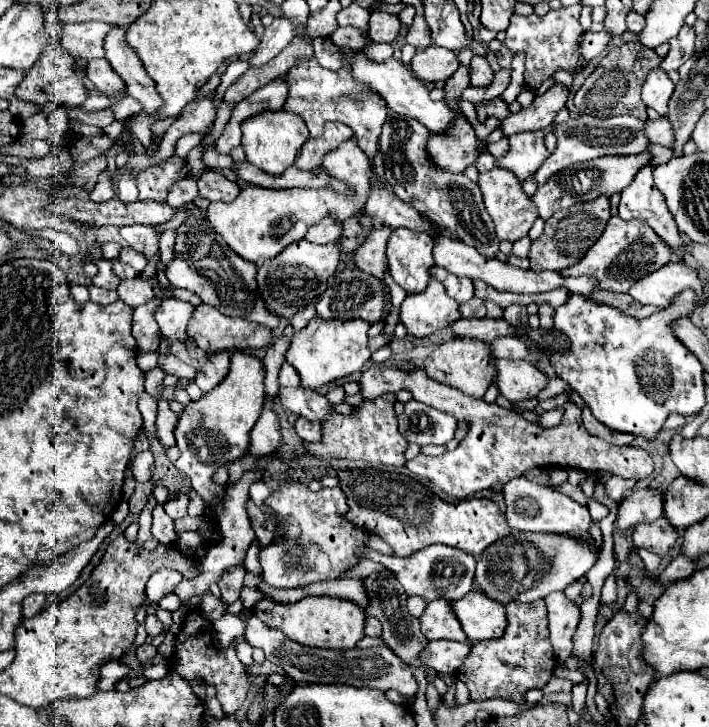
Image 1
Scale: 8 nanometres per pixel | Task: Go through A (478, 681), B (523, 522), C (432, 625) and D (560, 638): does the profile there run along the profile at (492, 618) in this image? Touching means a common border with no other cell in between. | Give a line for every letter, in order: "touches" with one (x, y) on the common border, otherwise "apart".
A: touches (502, 633)
B: apart
C: touches (458, 620)
D: apart

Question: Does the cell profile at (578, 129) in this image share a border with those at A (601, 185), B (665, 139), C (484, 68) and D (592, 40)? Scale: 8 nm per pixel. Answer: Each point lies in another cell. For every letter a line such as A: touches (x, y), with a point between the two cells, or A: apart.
A: touches (590, 159)
B: touches (645, 134)
C: apart
D: apart

